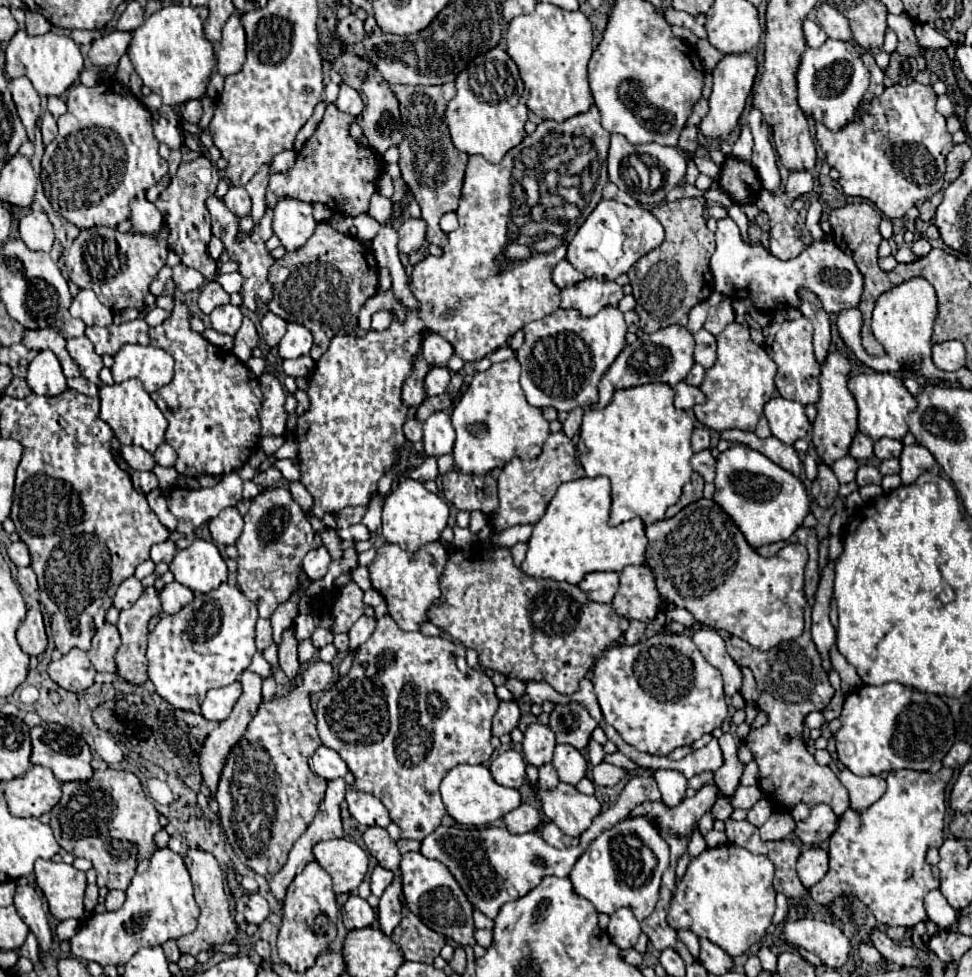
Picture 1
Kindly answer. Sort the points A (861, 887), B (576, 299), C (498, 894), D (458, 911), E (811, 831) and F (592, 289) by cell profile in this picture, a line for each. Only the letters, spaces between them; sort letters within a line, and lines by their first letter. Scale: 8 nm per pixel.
A
B F
C
D
E

